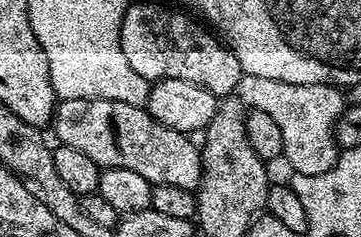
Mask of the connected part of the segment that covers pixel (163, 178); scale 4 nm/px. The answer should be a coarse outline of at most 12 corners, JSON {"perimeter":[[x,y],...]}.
{"perimeter":[[67,99],[57,141],[102,170],[196,190],[201,151],[148,108]]}

